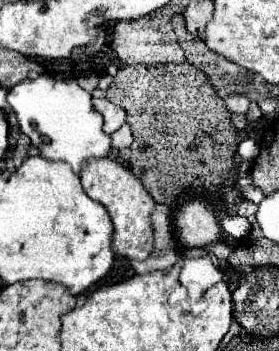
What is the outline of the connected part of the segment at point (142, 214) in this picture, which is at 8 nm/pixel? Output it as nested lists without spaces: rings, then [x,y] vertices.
[[[109,157],[89,161],[81,171],[81,183],[85,193],[93,201],[99,201],[111,215],[111,221],[115,225],[115,235],[113,235],[115,253],[125,259],[147,259],[153,247],[151,211],[155,203],[147,193],[147,189],[143,187],[143,183],[135,179],[135,175],[129,171],[127,165]]]

